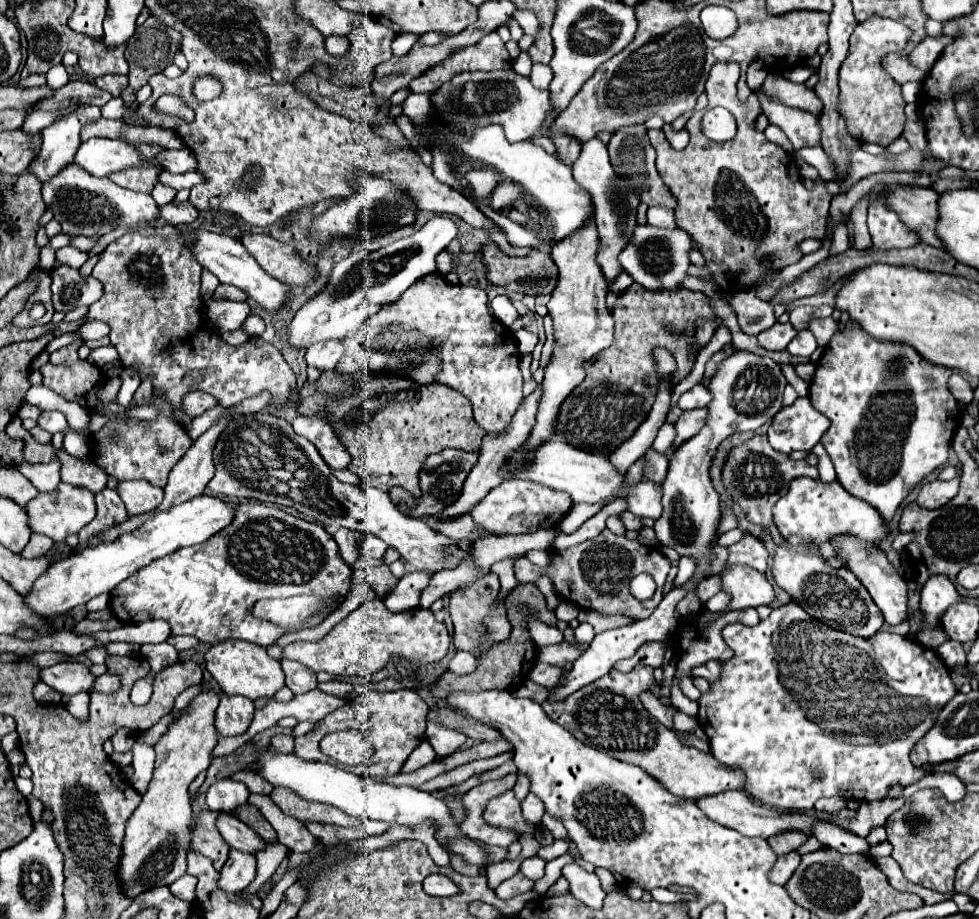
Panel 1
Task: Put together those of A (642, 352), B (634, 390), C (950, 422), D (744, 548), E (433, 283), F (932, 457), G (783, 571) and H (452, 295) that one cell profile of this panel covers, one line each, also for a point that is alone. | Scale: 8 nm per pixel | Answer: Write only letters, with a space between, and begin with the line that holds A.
A B
C F
D
E H
G

